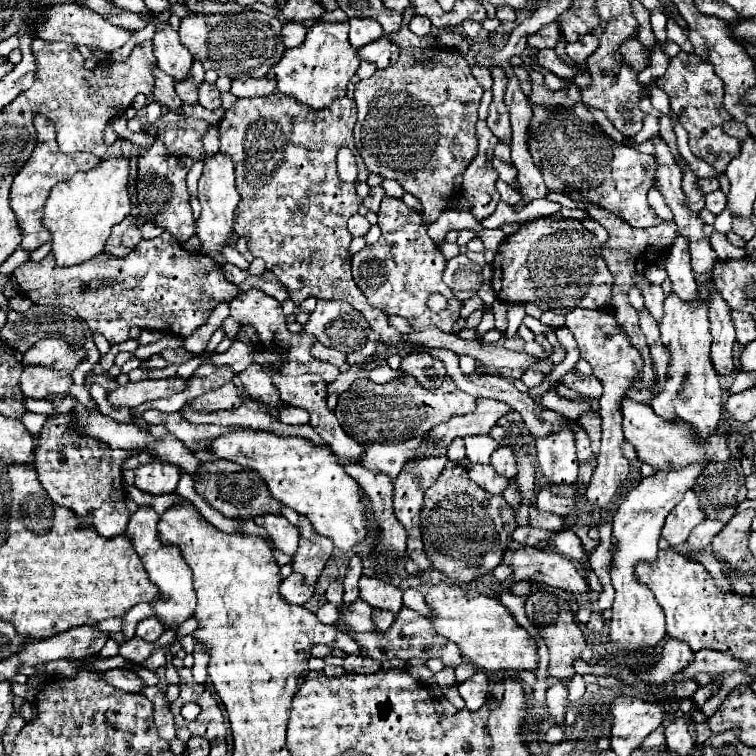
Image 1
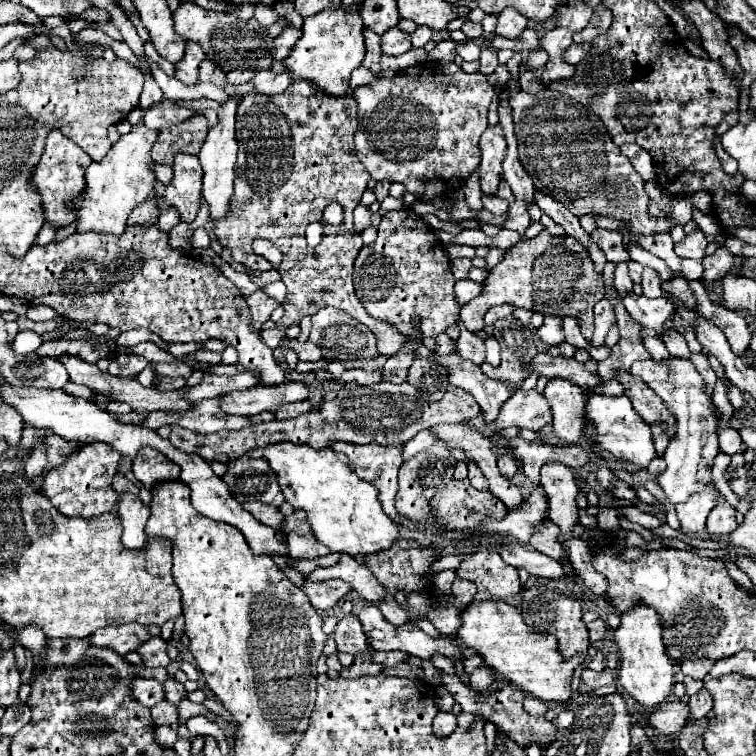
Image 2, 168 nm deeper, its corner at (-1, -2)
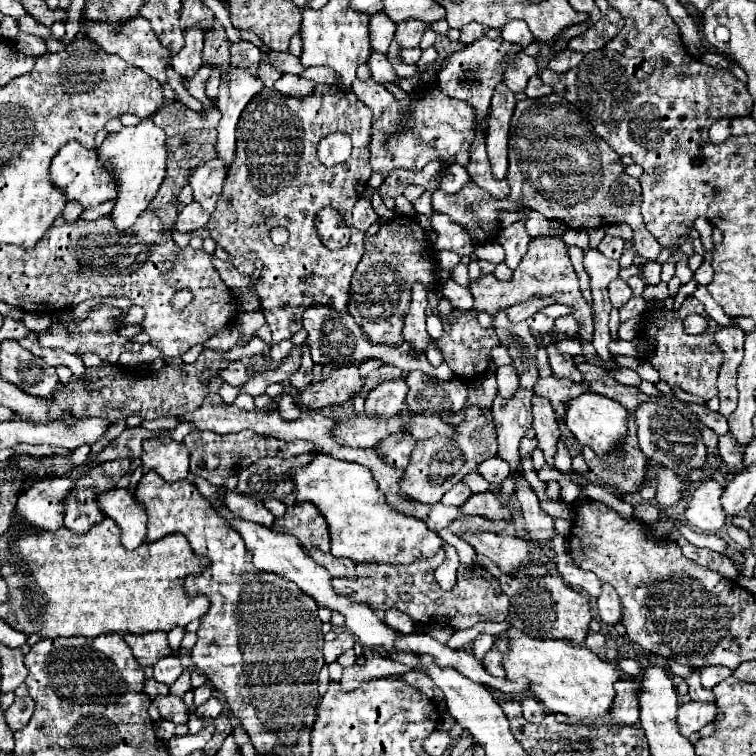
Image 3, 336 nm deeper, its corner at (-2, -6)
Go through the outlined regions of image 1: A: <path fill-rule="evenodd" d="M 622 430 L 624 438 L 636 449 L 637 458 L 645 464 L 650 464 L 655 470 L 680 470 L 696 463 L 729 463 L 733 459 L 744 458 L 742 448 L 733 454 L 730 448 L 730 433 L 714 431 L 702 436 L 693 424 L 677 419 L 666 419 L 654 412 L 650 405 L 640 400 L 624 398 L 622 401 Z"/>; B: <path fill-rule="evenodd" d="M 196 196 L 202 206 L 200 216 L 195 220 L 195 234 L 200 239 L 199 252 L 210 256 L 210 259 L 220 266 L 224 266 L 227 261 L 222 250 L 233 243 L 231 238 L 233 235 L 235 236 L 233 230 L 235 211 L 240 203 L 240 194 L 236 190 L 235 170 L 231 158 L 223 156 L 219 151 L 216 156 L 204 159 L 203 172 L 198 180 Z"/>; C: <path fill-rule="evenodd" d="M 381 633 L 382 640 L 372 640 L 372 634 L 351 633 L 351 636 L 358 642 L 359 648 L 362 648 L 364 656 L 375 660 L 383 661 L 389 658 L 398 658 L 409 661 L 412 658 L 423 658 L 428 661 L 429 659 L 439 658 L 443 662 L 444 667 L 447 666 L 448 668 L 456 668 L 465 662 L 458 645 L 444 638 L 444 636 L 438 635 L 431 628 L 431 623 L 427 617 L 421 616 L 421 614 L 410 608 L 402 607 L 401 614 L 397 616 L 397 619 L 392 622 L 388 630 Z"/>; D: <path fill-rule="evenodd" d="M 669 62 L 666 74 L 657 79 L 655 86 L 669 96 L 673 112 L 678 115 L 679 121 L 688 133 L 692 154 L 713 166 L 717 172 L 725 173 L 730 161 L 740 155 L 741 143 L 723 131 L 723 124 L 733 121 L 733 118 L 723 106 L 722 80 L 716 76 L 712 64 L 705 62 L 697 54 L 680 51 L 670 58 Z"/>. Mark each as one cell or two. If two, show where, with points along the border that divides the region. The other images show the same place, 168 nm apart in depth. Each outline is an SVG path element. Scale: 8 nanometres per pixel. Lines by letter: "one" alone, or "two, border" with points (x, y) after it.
A: one
B: one
C: one
D: one

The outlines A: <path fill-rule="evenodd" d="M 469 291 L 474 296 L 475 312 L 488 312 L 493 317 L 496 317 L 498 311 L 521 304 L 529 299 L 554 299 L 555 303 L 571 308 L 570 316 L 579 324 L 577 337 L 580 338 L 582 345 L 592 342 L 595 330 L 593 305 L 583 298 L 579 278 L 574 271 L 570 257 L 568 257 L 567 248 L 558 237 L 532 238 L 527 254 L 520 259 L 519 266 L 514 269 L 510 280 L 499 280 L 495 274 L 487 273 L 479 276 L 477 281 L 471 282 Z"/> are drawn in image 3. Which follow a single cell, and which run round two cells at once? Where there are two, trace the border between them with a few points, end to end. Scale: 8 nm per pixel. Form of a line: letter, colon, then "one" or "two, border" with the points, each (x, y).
A: one

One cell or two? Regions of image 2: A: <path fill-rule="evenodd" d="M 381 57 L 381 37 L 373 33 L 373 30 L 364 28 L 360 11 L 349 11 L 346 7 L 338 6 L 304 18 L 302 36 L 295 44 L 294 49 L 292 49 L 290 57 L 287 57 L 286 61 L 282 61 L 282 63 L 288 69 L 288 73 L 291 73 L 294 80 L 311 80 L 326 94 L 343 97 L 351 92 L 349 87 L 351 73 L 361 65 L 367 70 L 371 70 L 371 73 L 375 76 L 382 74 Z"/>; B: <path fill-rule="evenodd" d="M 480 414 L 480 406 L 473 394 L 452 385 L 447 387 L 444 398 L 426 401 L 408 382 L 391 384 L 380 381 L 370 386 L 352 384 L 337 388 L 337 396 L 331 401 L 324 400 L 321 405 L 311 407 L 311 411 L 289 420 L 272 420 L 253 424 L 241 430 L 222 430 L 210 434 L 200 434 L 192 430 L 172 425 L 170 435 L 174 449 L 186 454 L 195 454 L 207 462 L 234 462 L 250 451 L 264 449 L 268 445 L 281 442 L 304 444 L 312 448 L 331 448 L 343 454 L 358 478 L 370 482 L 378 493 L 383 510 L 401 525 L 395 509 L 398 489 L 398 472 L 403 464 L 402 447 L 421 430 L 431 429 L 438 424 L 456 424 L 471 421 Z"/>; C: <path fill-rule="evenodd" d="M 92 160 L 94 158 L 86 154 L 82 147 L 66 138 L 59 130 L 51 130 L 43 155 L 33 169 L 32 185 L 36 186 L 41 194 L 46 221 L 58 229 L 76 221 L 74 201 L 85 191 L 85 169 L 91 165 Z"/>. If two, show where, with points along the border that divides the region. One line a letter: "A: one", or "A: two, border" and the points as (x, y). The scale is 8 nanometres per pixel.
A: two, border (364, 28), (362, 35), (365, 53), (362, 64)
B: two, border (328, 447), (334, 441), (345, 441), (357, 444), (374, 442), (401, 448)
C: one

